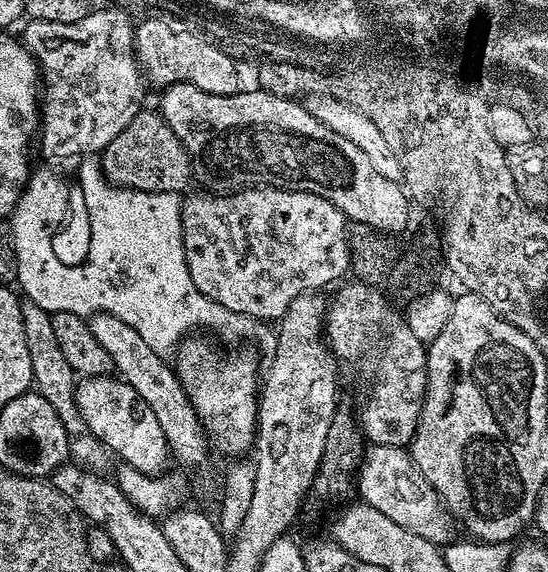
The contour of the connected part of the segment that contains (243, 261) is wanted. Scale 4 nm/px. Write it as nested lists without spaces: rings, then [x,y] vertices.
[[[261,185],[244,188],[229,194],[202,193],[188,193],[183,198],[183,247],[185,248],[185,260],[189,268],[189,276],[193,276],[193,284],[197,284],[197,288],[205,296],[209,296],[209,300],[221,304],[227,310],[232,310],[234,314],[242,314],[248,320],[256,320],[255,318],[278,320],[293,304],[293,300],[297,300],[297,296],[322,291],[324,289],[322,286],[327,286],[330,282],[335,281],[338,283],[340,281],[338,278],[343,273],[346,275],[350,271],[353,242],[349,237],[349,219],[329,200],[304,190],[289,190],[278,186]]]

